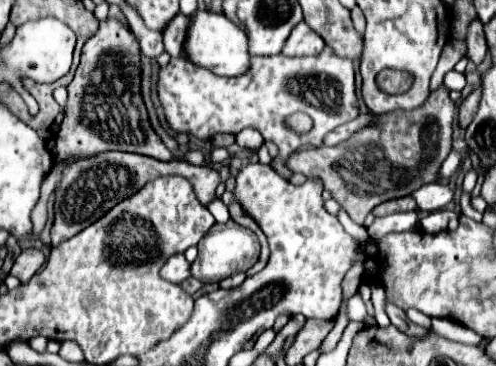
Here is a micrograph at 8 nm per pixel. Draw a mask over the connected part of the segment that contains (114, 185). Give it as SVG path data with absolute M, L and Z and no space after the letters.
M106 151L88 159L78 159L72 165L62 169L62 179L56 185L56 203L54 203L54 227L52 227L52 247L62 241L78 235L82 229L98 221L104 213L108 213L122 199L136 193L148 181L162 175L180 175L186 177L194 185L196 197L200 197L202 205L208 205L216 199L216 187L220 183L220 173L212 167L196 167L188 161L158 161L152 157L136 155L136 153L120 153Z

